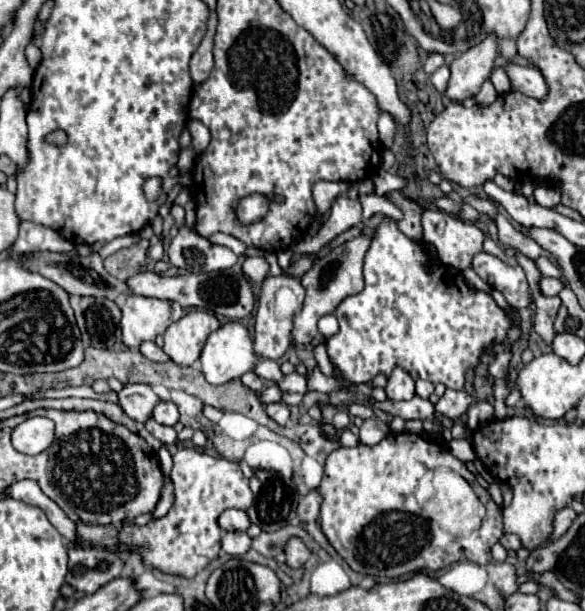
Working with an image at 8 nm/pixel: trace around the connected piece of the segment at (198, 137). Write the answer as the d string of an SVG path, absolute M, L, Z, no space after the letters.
M191 120L189 122L189 132L191 132L191 136L193 136L193 150L197 152L197 154L201 154L207 146L209 146L209 128L203 124L203 122L199 122L199 120Z

